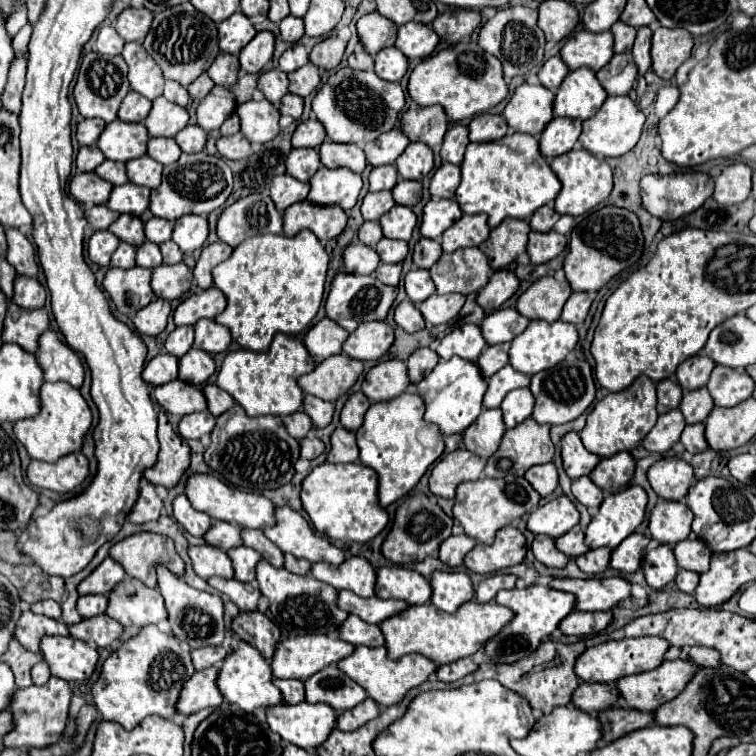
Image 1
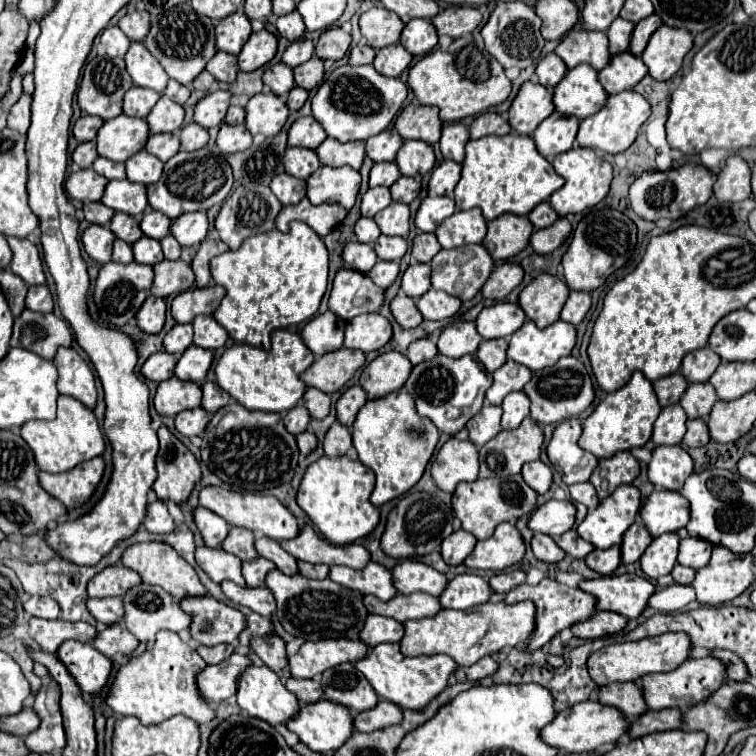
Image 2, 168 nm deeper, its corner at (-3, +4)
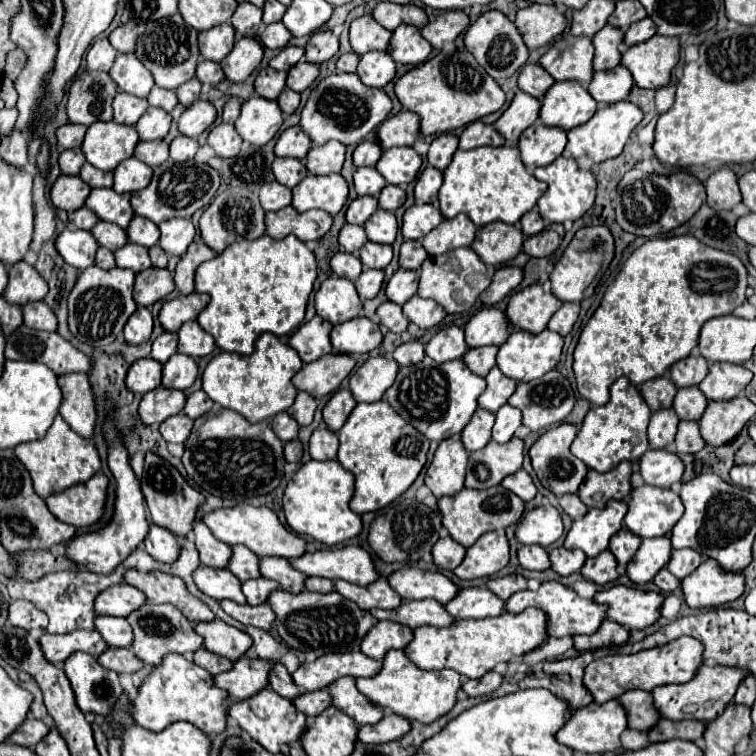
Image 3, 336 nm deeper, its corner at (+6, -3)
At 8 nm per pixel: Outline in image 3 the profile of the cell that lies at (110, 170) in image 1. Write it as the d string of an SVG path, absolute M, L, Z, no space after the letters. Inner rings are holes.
M84 164L80 170L80 178L90 186L90 188L112 188L112 172L104 172L94 168L92 164Z

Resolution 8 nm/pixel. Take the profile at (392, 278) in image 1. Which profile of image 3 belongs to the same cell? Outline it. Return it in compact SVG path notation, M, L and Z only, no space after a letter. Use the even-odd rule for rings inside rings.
M368 268L362 270L362 274L358 276L358 282L356 282L356 290L358 290L360 300L374 298L378 294L378 290L382 288L382 282L384 282L382 270L368 270Z

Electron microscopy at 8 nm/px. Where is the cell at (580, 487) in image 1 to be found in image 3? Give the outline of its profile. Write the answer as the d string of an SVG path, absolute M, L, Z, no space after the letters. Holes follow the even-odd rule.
M564 494L562 498L560 498L560 506L562 506L562 510L570 516L570 518L580 518L580 516L584 516L586 512L588 512L588 508L586 508L586 504L578 498L578 494Z

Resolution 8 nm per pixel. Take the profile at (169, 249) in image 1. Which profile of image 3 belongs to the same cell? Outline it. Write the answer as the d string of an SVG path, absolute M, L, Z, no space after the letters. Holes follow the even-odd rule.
M160 246L150 248L150 258L152 258L152 266L156 266L156 268L166 268L166 264L168 264L168 254Z

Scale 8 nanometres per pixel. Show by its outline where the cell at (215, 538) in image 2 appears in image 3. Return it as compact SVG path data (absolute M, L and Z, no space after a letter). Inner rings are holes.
M204 522L194 524L194 536L196 536L196 548L200 552L200 560L204 566L210 566L210 568L228 566L228 562L232 558L232 548L220 540L216 540Z

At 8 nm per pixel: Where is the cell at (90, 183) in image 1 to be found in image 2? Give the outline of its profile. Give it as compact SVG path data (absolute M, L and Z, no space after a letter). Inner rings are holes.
M81 169L81 171L71 173L71 177L67 177L65 191L67 191L67 195L71 195L73 199L79 199L83 203L101 201L107 183L109 181L101 175L97 175L93 169Z

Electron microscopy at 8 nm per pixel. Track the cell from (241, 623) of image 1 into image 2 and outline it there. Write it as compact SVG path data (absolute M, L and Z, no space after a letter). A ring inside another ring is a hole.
M275 633L265 635L263 639L251 639L251 649L273 671L279 671L279 669L283 669L287 665L285 641Z

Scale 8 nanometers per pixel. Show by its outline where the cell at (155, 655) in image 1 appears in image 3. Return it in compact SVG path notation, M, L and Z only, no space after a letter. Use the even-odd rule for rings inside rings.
M168 654L164 658L164 664L156 666L140 686L132 706L132 718L136 724L152 732L162 732L166 726L186 720L196 728L200 728L202 732L206 732L208 736L212 732L216 736L226 728L228 716L226 702L228 692L214 684L214 676L208 670L196 666L194 662L188 662L184 656Z

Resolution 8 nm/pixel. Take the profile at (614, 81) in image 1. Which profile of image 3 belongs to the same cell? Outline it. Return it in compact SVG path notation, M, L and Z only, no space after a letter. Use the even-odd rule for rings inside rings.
M616 66L608 72L594 72L588 92L596 102L612 104L612 102L626 100L632 84L634 84L634 80L632 80L628 68Z

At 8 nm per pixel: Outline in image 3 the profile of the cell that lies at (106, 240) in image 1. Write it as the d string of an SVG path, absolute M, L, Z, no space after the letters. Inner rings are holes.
M64 230L56 238L56 250L62 256L62 260L78 270L84 270L94 264L96 254L96 240L86 230Z

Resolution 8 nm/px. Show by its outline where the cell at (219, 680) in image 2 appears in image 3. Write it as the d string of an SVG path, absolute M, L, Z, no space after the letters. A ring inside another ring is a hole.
M240 658L234 662L234 668L230 672L216 674L216 686L230 692L230 700L246 700L268 688L268 676L272 670L272 660L252 660L252 658Z

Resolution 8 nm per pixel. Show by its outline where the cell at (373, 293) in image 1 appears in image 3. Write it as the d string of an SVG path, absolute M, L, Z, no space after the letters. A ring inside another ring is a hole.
M330 276L322 282L316 296L316 312L330 324L342 324L362 314L362 300L348 278Z

